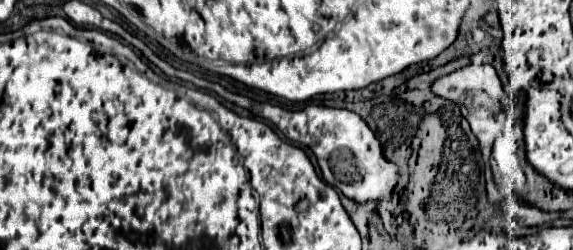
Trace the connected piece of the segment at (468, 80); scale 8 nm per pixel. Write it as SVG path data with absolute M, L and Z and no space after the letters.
M470 63L462 69L456 69L444 77L440 77L432 85L432 91L436 95L442 95L444 99L450 99L456 103L464 101L466 91L476 91L476 89L482 89L488 95L494 95L502 101L508 95L496 69L492 65L484 65L484 63L478 63L478 65Z

